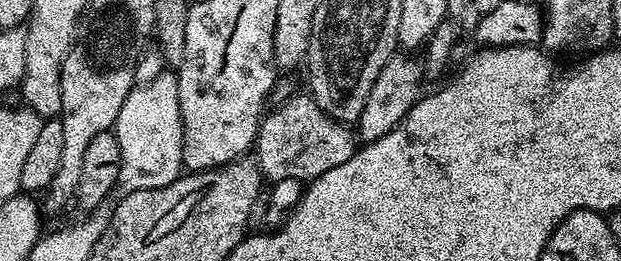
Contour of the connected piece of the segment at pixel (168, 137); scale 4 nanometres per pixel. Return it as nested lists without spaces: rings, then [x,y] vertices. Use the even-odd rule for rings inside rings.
[[[163,71],[150,84],[131,89],[117,116],[113,132],[120,145],[120,172],[117,183],[94,209],[106,209],[106,223],[122,199],[138,190],[152,190],[171,185],[183,170],[183,123],[179,115],[177,74]]]

